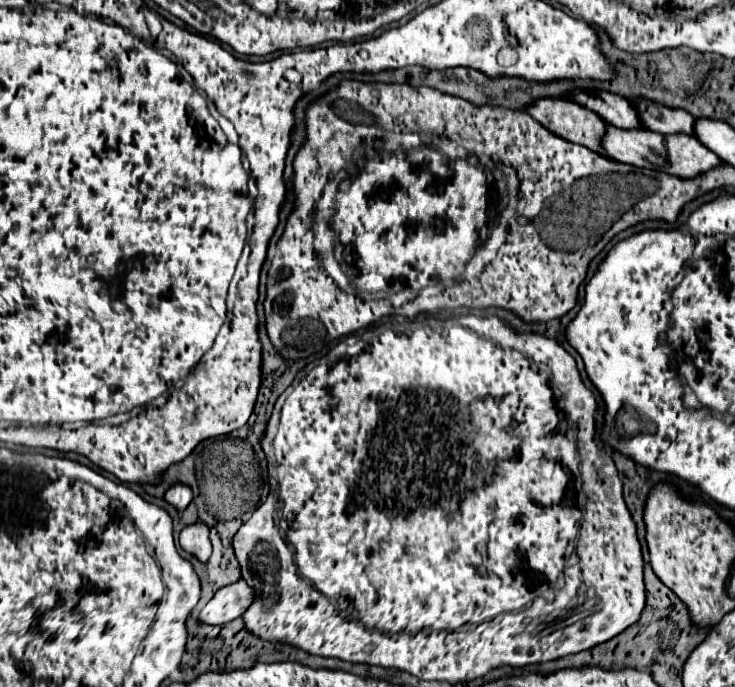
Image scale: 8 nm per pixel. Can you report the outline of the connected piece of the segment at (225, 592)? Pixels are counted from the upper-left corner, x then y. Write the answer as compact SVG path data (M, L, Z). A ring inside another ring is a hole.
M239 580L217 590L217 594L197 614L197 620L201 624L225 624L229 620L241 618L241 614L249 608L249 602L253 602L253 590Z

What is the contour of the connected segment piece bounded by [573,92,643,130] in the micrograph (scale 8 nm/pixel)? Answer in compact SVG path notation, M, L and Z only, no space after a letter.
M575 92L573 98L579 104L587 106L589 110L601 114L601 118L605 118L605 122L611 126L625 128L625 130L643 128L637 110L629 102L625 102L625 98L621 98L617 94L601 92L599 96L587 96L585 92Z

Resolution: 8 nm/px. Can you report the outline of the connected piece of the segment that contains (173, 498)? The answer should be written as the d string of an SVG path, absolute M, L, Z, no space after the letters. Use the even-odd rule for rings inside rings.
M175 484L175 486L173 486L171 490L167 490L167 494L165 494L165 500L167 500L171 506L175 506L179 512L183 512L183 510L189 506L191 498L193 498L193 494L189 492L189 486L181 486L181 484Z

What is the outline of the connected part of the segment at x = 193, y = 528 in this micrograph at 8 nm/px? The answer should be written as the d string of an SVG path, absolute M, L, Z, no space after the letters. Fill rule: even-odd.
M203 522L191 524L187 526L181 534L179 534L179 544L187 554L193 554L197 560L201 560L203 564L209 560L211 556L211 542L209 542L209 528Z

